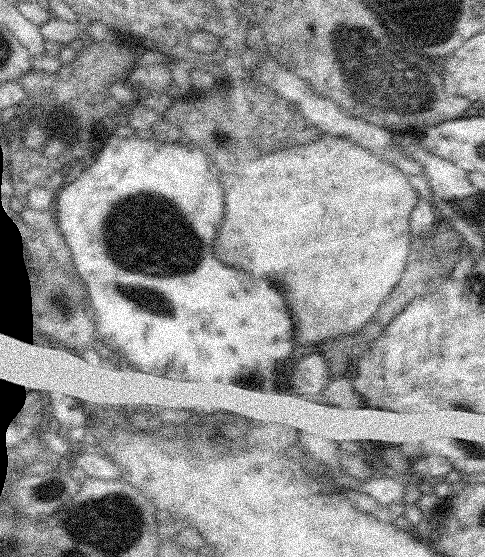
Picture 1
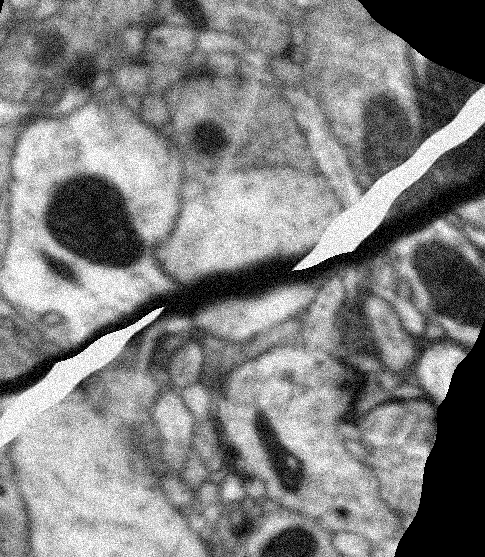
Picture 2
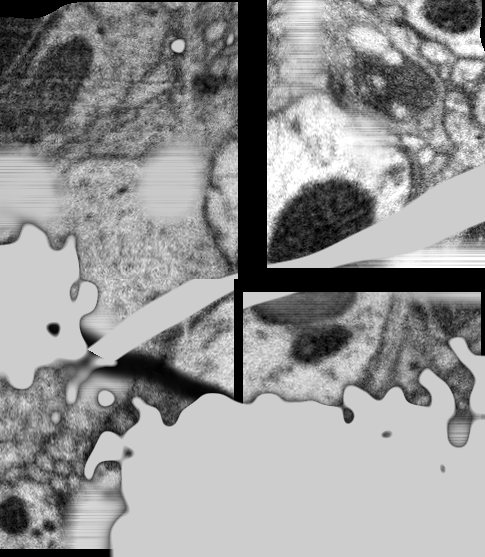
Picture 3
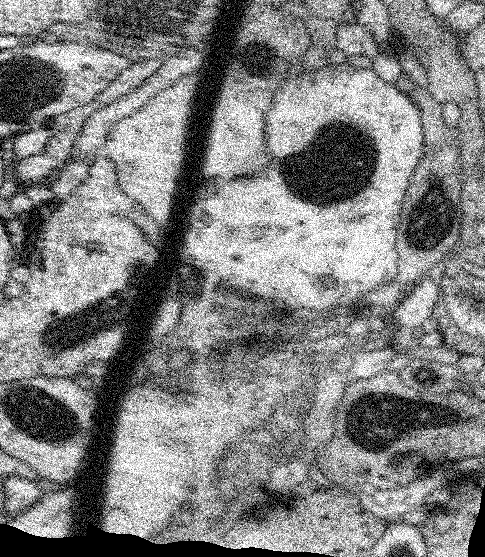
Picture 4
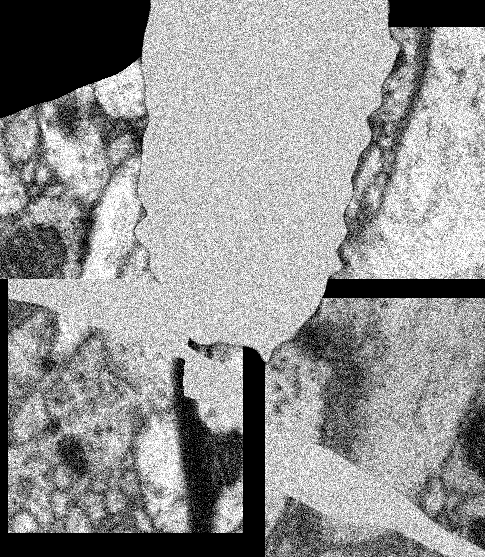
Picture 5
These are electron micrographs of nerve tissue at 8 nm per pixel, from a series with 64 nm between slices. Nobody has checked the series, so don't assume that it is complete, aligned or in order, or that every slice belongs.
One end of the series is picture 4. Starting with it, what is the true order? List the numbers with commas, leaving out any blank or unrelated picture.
4, 2, 1, 3, 5

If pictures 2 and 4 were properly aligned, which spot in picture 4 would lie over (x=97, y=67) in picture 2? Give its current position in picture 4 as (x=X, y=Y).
(x=379, y=39)

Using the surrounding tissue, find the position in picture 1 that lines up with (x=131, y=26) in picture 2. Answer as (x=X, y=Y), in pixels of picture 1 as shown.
(x=112, y=80)

